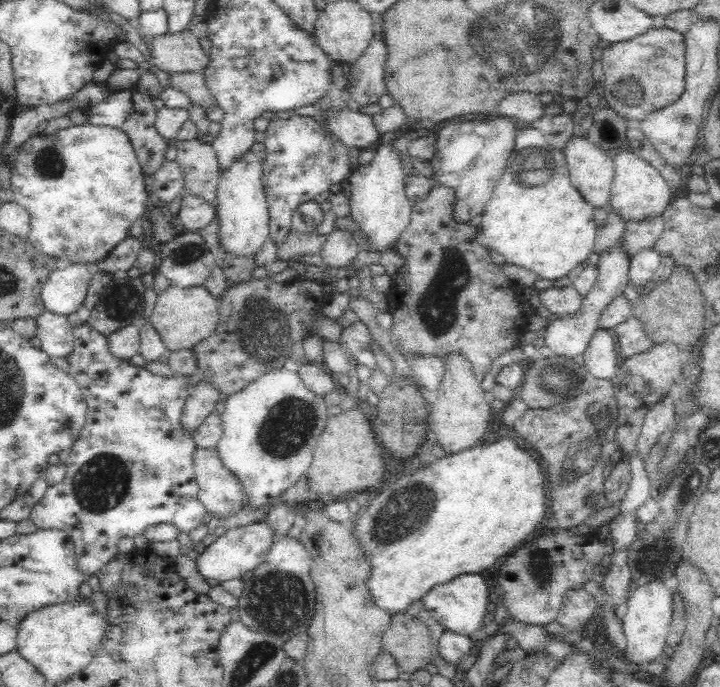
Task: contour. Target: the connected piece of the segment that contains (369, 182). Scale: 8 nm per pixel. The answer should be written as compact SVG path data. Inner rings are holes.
M382 143L375 150L374 160L370 164L359 165L350 176L350 218L366 236L366 252L372 254L382 254L385 250L392 249L410 220L412 207L404 193L405 169L401 154L402 152L396 151L390 144Z

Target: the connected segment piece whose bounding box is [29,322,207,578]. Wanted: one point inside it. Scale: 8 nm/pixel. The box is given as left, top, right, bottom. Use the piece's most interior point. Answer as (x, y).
(132, 467)

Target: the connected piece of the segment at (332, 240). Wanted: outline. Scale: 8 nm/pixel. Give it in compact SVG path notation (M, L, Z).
M334 229L325 235L324 244L318 254L328 266L342 268L351 264L358 252L358 244L350 233Z

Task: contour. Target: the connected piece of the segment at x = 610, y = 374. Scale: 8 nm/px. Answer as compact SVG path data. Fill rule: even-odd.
M599 328L583 352L586 372L594 378L612 380L617 373L616 348L610 332Z

